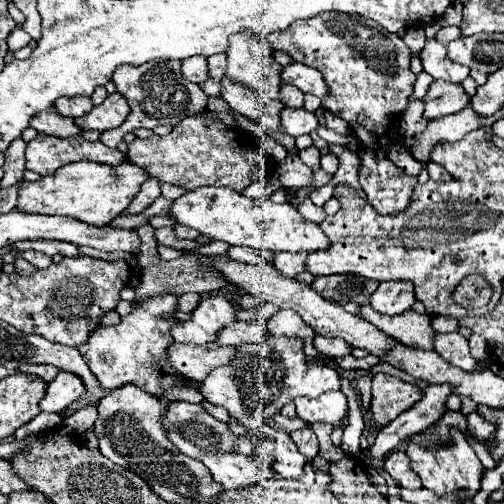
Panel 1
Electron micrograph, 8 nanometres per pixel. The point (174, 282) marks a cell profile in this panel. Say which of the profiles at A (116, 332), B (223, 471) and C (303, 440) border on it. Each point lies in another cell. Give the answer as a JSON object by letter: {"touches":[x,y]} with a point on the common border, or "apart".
{"A":{"touches":[155,297]},"B":"apart","C":"apart"}

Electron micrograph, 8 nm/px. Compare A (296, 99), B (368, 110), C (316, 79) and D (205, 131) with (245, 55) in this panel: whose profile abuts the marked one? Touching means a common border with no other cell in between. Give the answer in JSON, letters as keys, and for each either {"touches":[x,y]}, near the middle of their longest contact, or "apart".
{"A":{"touches":[280,90]},"B":{"touches":[268,44]},"C":{"touches":[279,75]},"D":"apart"}

